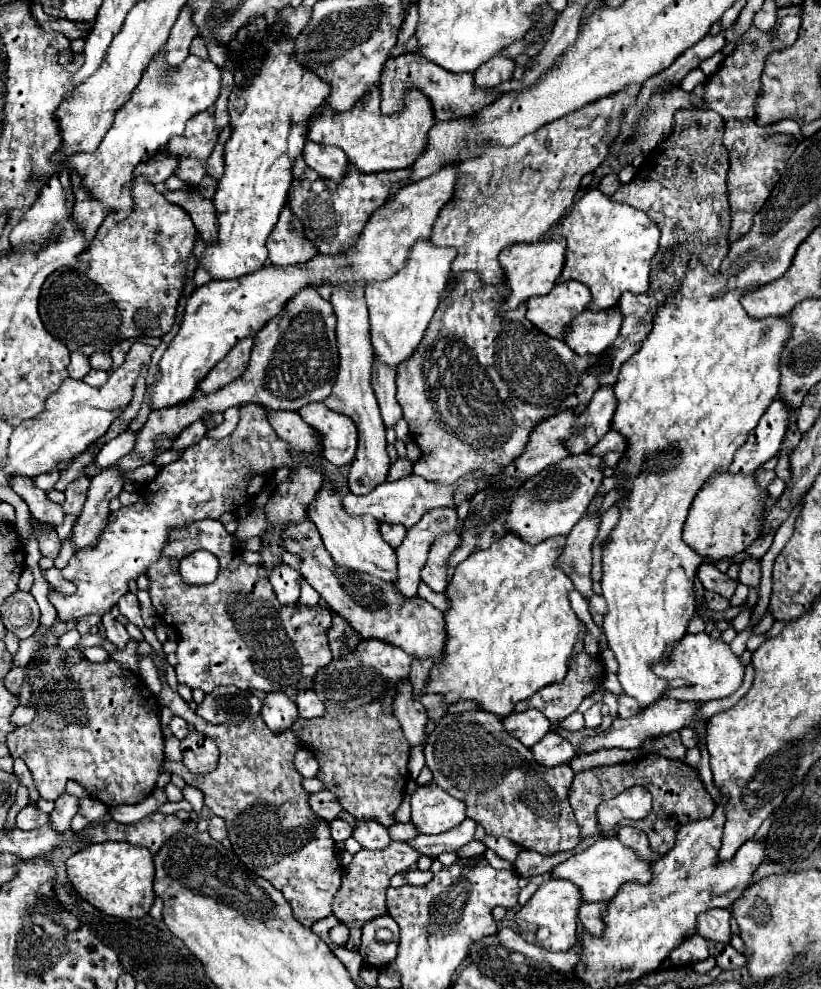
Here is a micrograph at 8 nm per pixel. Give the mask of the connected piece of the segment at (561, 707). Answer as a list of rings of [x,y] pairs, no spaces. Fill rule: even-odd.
[[[582,650],[582,652],[574,654],[574,656],[570,656],[570,660],[568,660],[568,674],[566,674],[566,678],[564,678],[562,682],[552,684],[552,686],[546,686],[546,688],[542,688],[540,692],[532,694],[530,698],[518,702],[514,712],[524,712],[524,710],[530,710],[530,708],[536,708],[536,710],[540,710],[552,724],[558,724],[558,722],[562,722],[566,716],[570,716],[570,714],[580,706],[580,702],[582,702],[586,696],[590,696],[592,692],[596,692],[596,690],[602,688],[602,686],[600,686],[602,678],[604,678],[604,664],[602,664],[602,660],[600,660],[600,658],[594,660],[588,652]]]

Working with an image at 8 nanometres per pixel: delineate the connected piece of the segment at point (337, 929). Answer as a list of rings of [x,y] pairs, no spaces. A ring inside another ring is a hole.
[[[338,924],[338,926],[334,926],[334,928],[330,930],[330,938],[332,938],[334,944],[344,946],[344,944],[348,942],[348,926],[346,926],[346,924]]]

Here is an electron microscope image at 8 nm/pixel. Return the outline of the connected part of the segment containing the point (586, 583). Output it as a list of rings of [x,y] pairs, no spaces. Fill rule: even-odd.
[[[598,514],[584,516],[572,532],[566,536],[566,546],[556,560],[556,566],[566,572],[566,576],[574,582],[574,588],[588,600],[592,596],[592,580],[590,580],[590,568],[592,568],[592,542],[596,538],[600,526]]]

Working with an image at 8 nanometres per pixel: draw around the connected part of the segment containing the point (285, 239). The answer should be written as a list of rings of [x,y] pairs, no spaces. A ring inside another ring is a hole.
[[[288,206],[280,212],[280,220],[270,232],[266,248],[268,258],[274,266],[304,264],[306,260],[312,260],[312,256],[318,254],[318,250],[304,238],[302,222],[290,212]]]

